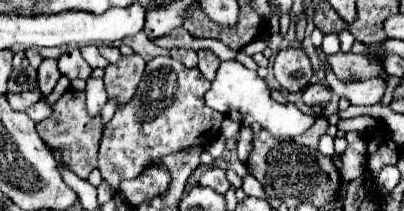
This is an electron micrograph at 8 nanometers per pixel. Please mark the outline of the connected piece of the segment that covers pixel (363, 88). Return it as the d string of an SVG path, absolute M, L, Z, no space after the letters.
M316 49L316 52L327 67L325 81L333 89L333 93L337 93L339 97L347 97L351 101L351 105L377 105L377 103L381 103L383 93L385 93L385 81L381 77L367 79L367 81L357 81L357 83L339 81L335 77L335 73L331 73L331 67L326 61L326 55L323 51Z

